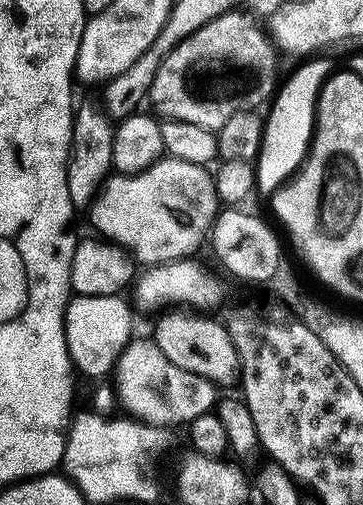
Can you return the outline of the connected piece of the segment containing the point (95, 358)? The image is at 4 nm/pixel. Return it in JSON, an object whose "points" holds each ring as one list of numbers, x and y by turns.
{"points":[[77,295,70,300,69,306,65,308,65,342,67,343,69,359,78,374,86,373,89,377,101,377,104,373,105,376,112,374,117,356,125,350,125,346,134,336,134,310,131,308,130,302,128,300,125,302,123,298,124,296,121,295,112,297,83,297]]}

